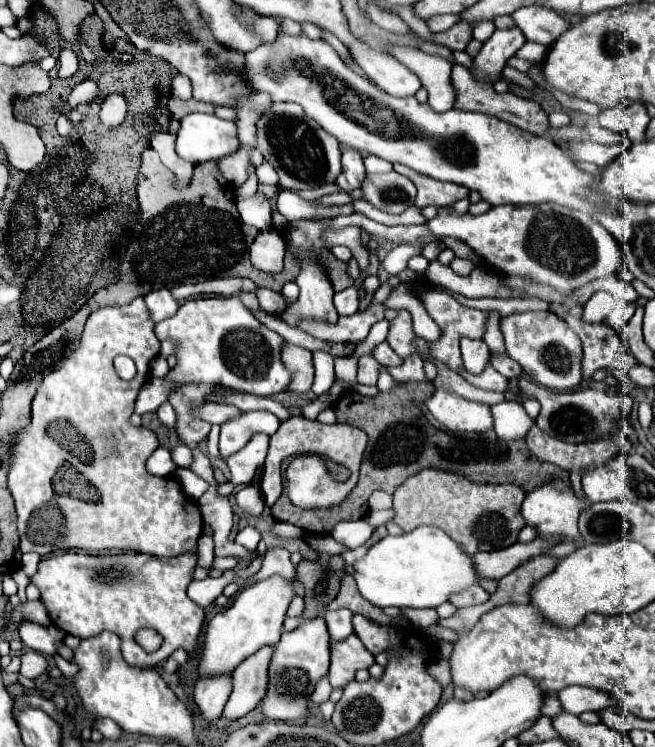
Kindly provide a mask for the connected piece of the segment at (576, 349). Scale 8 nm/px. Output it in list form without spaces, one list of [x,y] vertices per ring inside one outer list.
[[[516,312],[502,318],[506,352],[538,384],[550,390],[572,390],[582,382],[582,342],[554,312]]]

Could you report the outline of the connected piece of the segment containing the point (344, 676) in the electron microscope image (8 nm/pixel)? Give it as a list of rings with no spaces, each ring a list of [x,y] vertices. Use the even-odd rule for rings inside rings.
[[[356,634],[346,640],[330,638],[330,672],[328,680],[332,688],[344,688],[354,680],[354,672],[374,664],[374,656],[364,648]]]

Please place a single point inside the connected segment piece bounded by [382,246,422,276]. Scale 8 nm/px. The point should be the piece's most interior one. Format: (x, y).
(395, 262)

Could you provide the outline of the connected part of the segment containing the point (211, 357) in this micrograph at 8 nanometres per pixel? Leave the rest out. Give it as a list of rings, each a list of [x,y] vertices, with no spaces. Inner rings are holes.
[[[236,296],[186,300],[174,316],[158,322],[154,332],[160,342],[172,340],[176,344],[177,364],[165,378],[148,378],[140,388],[136,402],[140,414],[156,412],[174,390],[186,384],[206,382],[254,396],[272,396],[286,390],[290,382],[290,372],[280,360],[284,340],[260,324]]]

